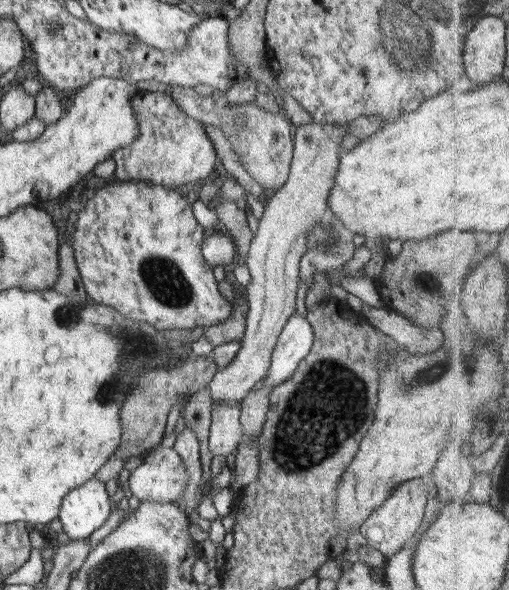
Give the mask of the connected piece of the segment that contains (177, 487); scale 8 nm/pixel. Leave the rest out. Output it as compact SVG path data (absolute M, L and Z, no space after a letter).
M157 447L151 451L143 463L131 470L128 483L132 496L136 496L140 501L157 501L160 503L171 502L182 496L182 492L188 484L186 464L183 464L181 455L172 447Z

